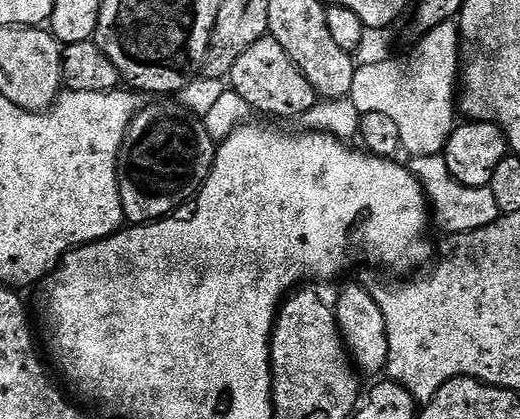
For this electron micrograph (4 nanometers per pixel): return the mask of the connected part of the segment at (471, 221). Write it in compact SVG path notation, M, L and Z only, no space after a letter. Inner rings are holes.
M443 154L415 157L409 162L408 168L426 192L433 220L440 228L447 229L447 234L471 233L480 227L488 227L488 223L492 223L500 215L490 188L481 189L460 184L448 171L448 163Z

